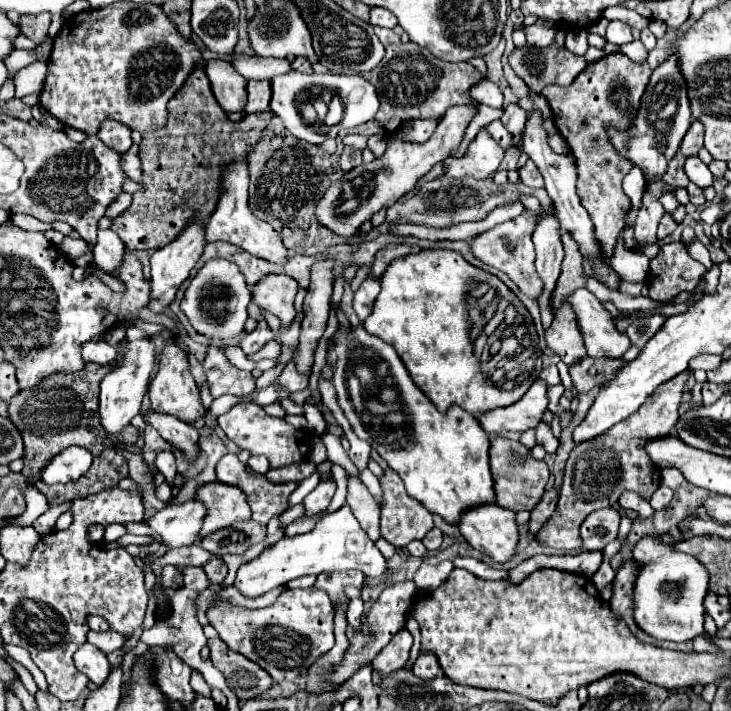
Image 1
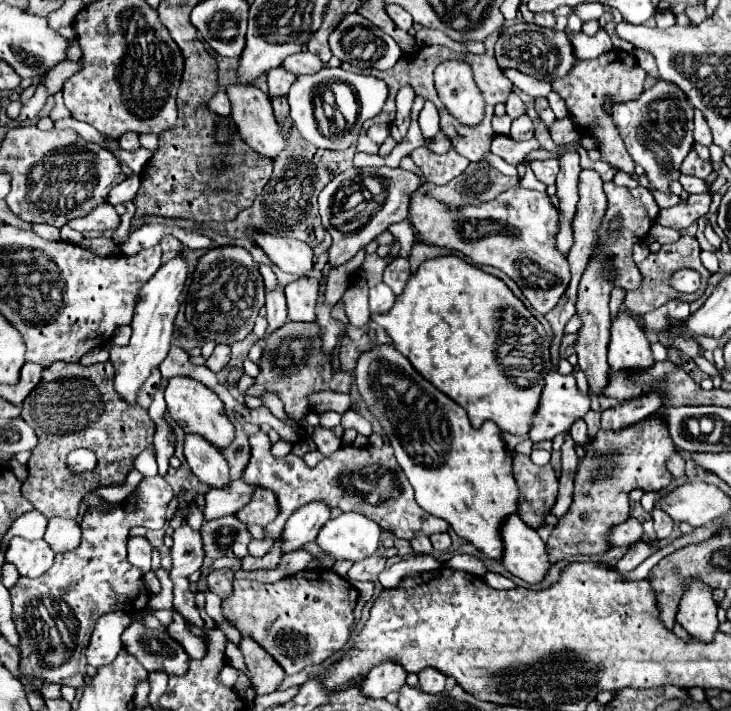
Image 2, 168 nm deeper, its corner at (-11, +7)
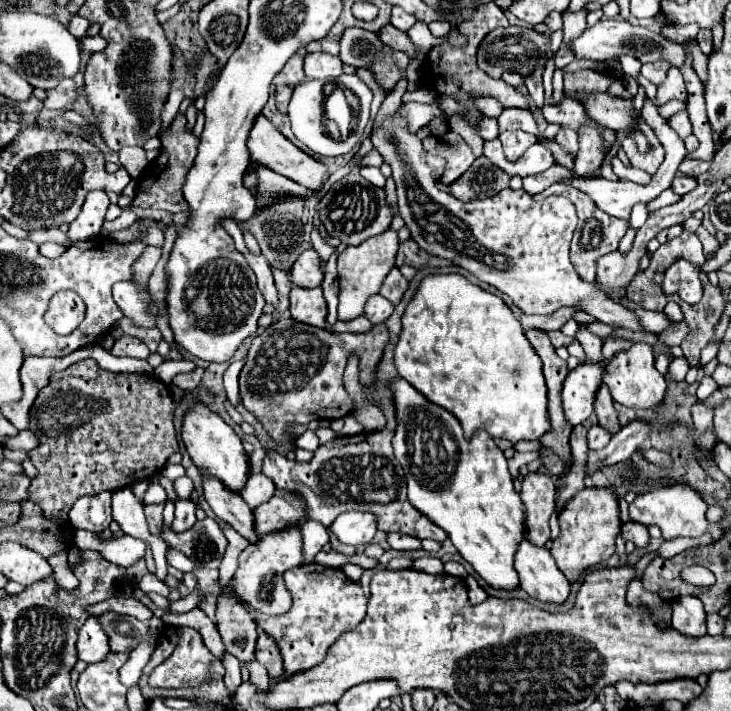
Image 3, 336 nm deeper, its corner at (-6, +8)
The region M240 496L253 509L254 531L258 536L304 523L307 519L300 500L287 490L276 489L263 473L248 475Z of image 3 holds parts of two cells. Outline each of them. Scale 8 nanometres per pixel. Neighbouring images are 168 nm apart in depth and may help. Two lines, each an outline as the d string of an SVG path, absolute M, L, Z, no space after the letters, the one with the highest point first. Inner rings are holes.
M263 473L248 475L247 482L244 482L240 490L240 496L244 502L255 509L256 506L267 502L276 490L275 484Z
M276 489L271 499L253 509L254 531L263 536L283 529L284 526L304 523L307 516L300 500L287 490Z

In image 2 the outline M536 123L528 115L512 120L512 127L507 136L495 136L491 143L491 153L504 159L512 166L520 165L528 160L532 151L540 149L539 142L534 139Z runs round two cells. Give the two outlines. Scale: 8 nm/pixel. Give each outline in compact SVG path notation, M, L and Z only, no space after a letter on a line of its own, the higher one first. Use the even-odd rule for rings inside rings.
M522 115L522 117L512 120L512 127L507 136L516 142L527 141L534 138L536 130L536 123L532 122L528 115Z
M495 136L491 143L491 153L504 159L506 163L517 166L527 162L528 155L540 147L539 142L534 138L516 142L508 136Z

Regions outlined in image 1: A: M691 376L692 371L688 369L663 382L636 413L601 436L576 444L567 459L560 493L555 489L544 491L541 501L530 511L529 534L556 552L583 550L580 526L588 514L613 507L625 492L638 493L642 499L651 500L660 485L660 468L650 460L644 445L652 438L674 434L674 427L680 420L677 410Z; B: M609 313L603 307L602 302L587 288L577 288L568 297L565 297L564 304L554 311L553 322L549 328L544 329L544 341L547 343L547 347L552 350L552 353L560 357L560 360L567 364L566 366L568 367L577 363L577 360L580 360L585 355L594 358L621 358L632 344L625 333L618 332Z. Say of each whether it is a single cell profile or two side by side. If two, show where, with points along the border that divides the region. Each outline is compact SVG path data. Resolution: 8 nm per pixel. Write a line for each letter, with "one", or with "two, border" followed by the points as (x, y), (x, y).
A: two, border (559, 493), (553, 513), (537, 531), (536, 536)
B: two, border (564, 304), (572, 310), (575, 316), (587, 354)

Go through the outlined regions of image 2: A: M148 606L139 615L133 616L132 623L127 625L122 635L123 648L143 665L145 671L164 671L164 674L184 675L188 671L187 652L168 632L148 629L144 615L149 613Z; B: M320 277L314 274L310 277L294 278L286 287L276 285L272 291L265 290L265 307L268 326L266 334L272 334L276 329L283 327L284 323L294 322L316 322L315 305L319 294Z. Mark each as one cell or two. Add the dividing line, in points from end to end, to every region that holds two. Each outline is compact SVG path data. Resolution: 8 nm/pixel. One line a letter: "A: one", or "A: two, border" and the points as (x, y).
A: one
B: two, border (283, 287), (286, 303), (288, 319)

